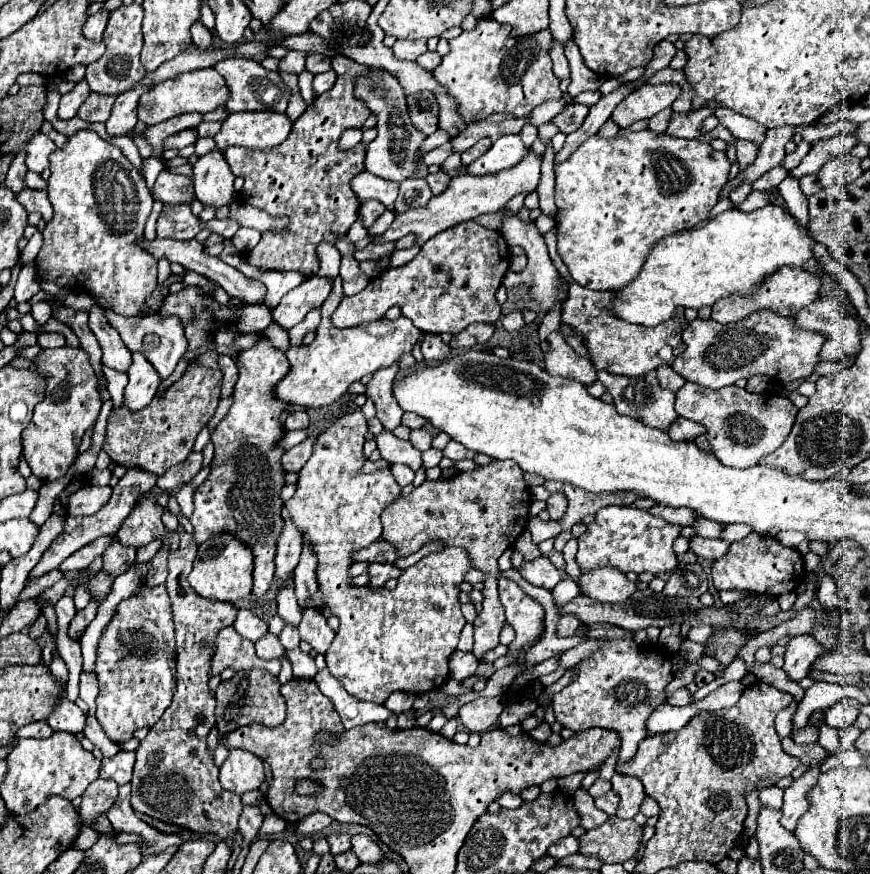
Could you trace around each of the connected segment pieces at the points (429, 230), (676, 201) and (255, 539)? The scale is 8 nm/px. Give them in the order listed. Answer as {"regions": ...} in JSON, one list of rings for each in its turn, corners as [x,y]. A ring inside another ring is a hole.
{"regions":[[[[530,152],[518,166],[514,166],[510,170],[502,170],[498,174],[456,176],[450,182],[450,188],[446,188],[438,196],[432,196],[426,206],[414,208],[414,210],[408,210],[408,212],[402,212],[402,214],[396,212],[396,218],[390,224],[390,228],[384,234],[380,234],[376,242],[378,244],[396,242],[396,240],[400,240],[406,234],[414,234],[416,236],[414,244],[422,246],[428,238],[436,236],[442,230],[452,228],[454,224],[460,224],[460,222],[466,222],[466,220],[474,220],[476,216],[486,214],[486,212],[502,210],[508,204],[508,200],[512,196],[520,194],[520,192],[534,192],[536,186],[538,186],[538,180],[540,180],[540,158],[534,152]]],[[[650,130],[614,138],[588,138],[568,160],[556,166],[558,254],[574,282],[590,290],[626,286],[640,272],[656,240],[694,228],[708,218],[710,210],[720,200],[718,194],[728,180],[728,170],[730,162],[726,154],[698,140],[652,134]]],[[[260,332],[260,340],[248,348],[240,350],[236,358],[238,380],[234,384],[234,402],[228,416],[218,424],[212,434],[216,446],[214,466],[204,484],[198,486],[194,500],[194,514],[190,518],[194,526],[194,540],[200,544],[214,532],[232,532],[254,552],[254,596],[264,596],[274,578],[274,556],[276,538],[282,532],[282,500],[280,490],[284,486],[284,470],[280,458],[284,450],[278,448],[284,436],[284,426],[278,416],[286,408],[284,402],[274,398],[274,382],[284,378],[288,358],[282,350],[272,346],[272,342]]]]}

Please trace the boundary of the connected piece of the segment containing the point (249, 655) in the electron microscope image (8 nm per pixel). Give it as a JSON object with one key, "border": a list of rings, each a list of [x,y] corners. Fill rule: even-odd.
{"border":[[[234,626],[220,630],[216,638],[216,654],[212,658],[212,674],[220,674],[224,668],[232,670],[252,670],[264,668],[278,676],[282,664],[280,660],[260,660],[254,652],[254,642],[242,638]]]}

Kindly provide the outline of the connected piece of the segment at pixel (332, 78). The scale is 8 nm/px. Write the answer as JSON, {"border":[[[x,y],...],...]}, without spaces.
{"border":[[[330,70],[330,72],[324,72],[324,74],[314,76],[312,86],[314,86],[314,92],[320,96],[322,92],[330,90],[334,86],[334,82],[336,82],[336,74],[334,74],[334,70]]]}

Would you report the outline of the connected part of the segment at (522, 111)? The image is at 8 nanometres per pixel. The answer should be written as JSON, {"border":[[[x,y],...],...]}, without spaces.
{"border":[[[480,18],[474,30],[462,32],[458,38],[450,40],[450,54],[444,56],[442,64],[434,70],[434,78],[448,90],[450,96],[454,96],[460,102],[460,116],[464,116],[466,122],[480,122],[482,118],[488,118],[490,114],[496,114],[496,112],[526,116],[544,100],[562,96],[558,88],[560,80],[552,72],[550,44],[552,44],[550,30],[512,38],[510,26],[498,24],[494,18]]]}

